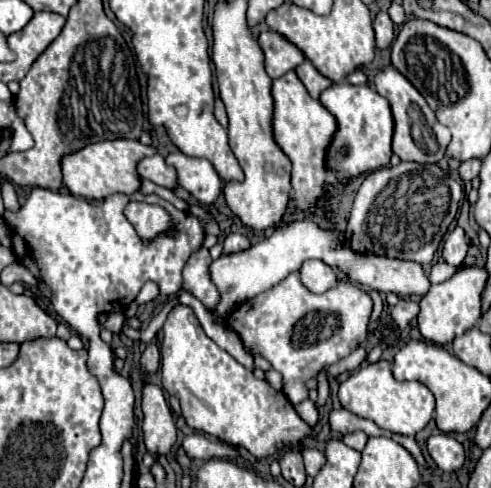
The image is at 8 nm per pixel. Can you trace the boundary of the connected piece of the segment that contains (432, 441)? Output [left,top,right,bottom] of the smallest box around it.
[428,435,466,471]

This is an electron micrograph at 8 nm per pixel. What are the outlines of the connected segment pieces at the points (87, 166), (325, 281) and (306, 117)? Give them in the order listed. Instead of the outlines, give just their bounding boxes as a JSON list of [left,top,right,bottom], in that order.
[[62,139,158,199],[300,259,338,293],[272,71,336,219]]

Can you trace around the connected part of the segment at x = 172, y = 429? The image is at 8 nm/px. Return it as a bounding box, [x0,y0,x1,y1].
[142,385,176,457]

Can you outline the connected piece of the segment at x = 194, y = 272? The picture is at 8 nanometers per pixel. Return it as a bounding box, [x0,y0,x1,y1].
[182,247,218,309]

